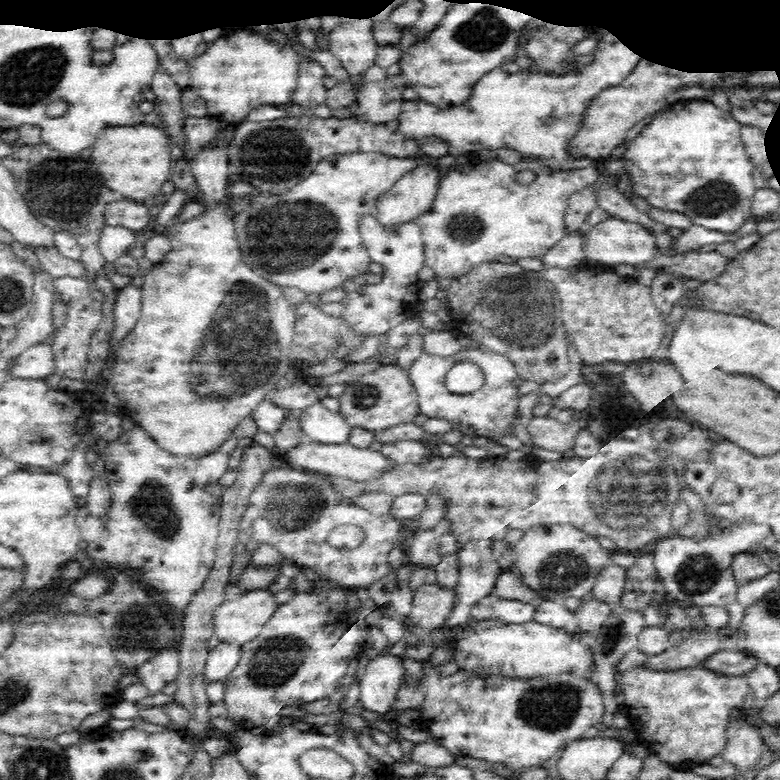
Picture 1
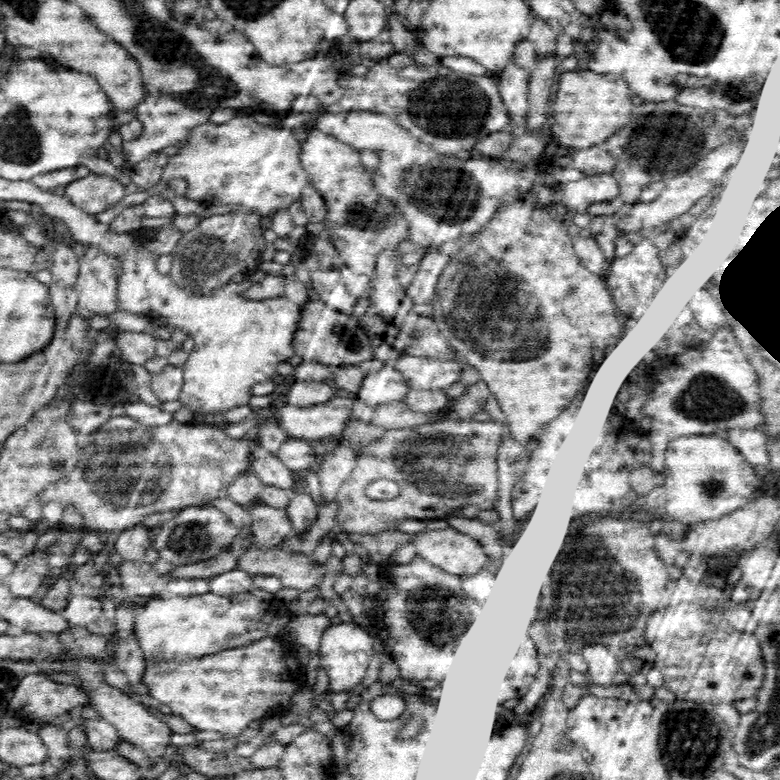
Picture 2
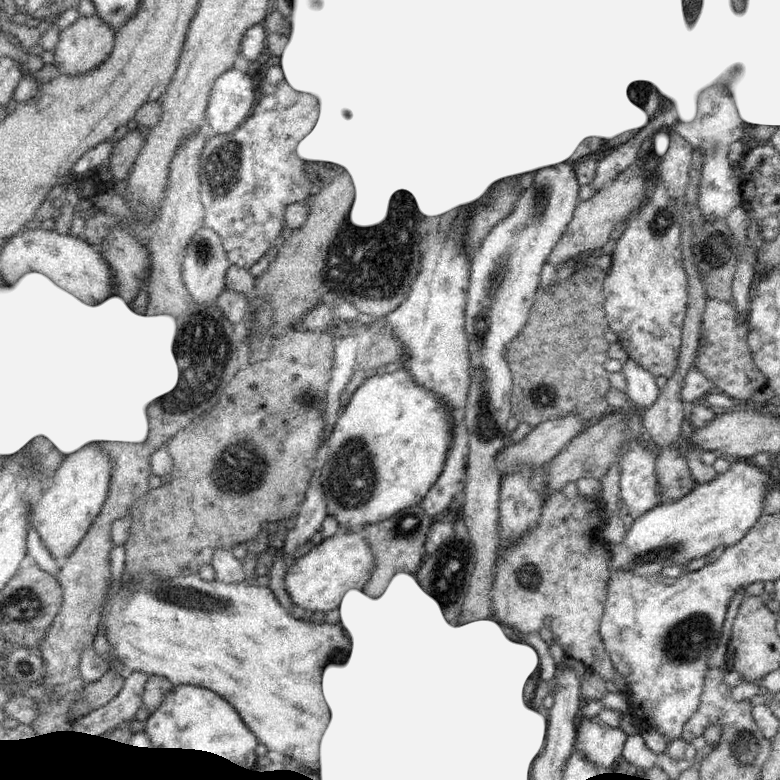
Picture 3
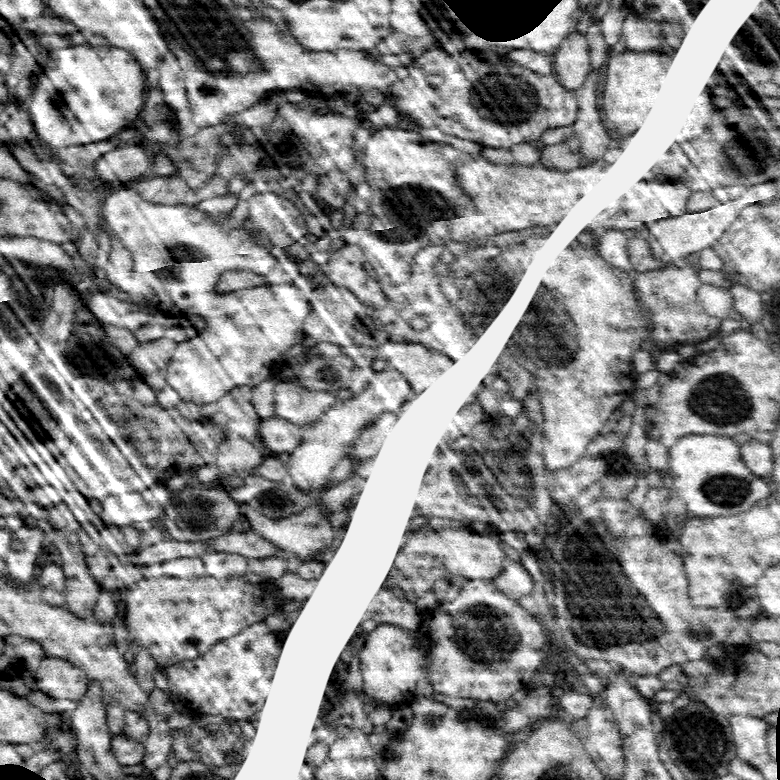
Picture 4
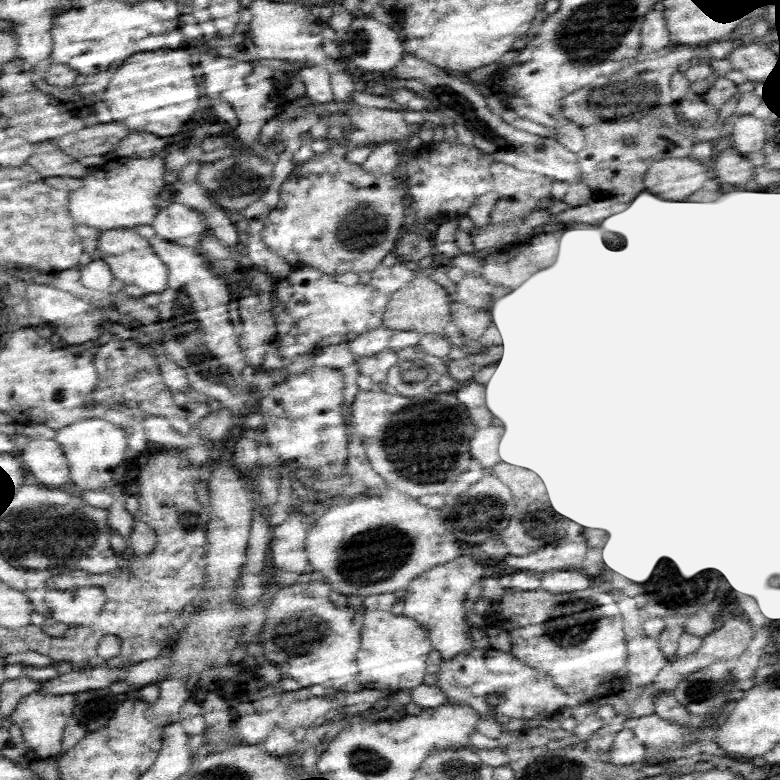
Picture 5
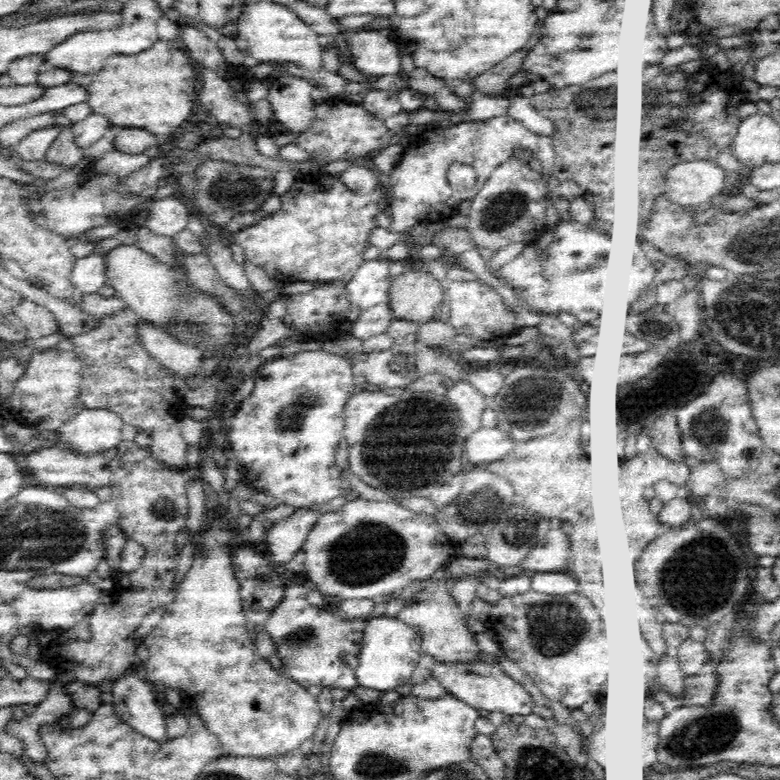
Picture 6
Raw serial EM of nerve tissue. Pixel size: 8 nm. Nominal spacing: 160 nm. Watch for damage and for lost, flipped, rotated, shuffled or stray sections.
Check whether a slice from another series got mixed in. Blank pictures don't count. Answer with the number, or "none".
3

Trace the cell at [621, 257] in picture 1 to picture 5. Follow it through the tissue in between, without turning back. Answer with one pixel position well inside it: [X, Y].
[675, 179]

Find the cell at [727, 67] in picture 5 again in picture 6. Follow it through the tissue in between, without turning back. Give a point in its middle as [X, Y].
[779, 70]

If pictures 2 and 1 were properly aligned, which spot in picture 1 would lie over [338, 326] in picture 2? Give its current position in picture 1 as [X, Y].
[375, 379]

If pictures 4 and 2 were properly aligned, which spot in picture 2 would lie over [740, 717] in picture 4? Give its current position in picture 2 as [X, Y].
[723, 708]

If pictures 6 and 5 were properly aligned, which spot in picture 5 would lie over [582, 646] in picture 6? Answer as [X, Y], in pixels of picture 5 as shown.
[598, 646]

